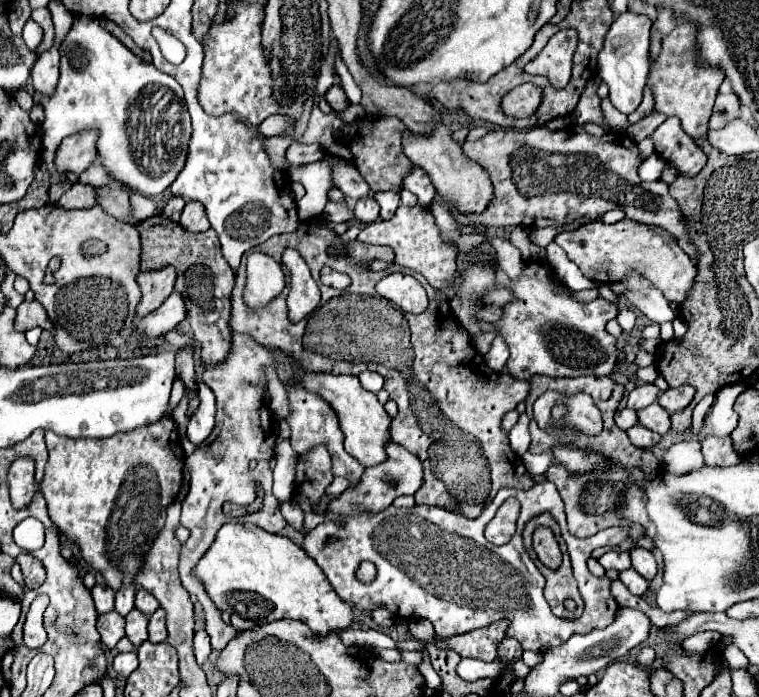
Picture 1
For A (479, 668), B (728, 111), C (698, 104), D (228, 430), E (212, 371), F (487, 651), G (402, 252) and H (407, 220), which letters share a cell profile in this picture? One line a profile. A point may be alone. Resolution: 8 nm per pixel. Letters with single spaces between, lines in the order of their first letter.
A
B
C
D E
F
G H

